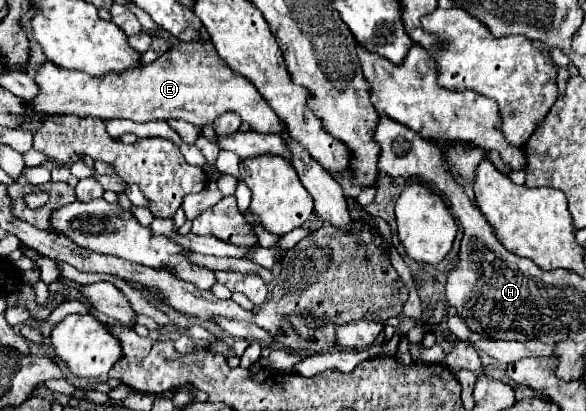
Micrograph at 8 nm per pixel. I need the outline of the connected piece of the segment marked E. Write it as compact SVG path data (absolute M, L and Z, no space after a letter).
M191 41L171 47L159 59L143 65L139 71L127 71L127 75L103 75L103 79L75 71L55 67L51 61L37 69L35 77L39 95L31 103L31 111L39 115L77 115L107 119L131 119L137 123L183 119L197 129L213 123L223 113L237 113L255 133L279 133L283 131L281 119L259 95L255 85L243 75L229 69L219 59L211 41Z

